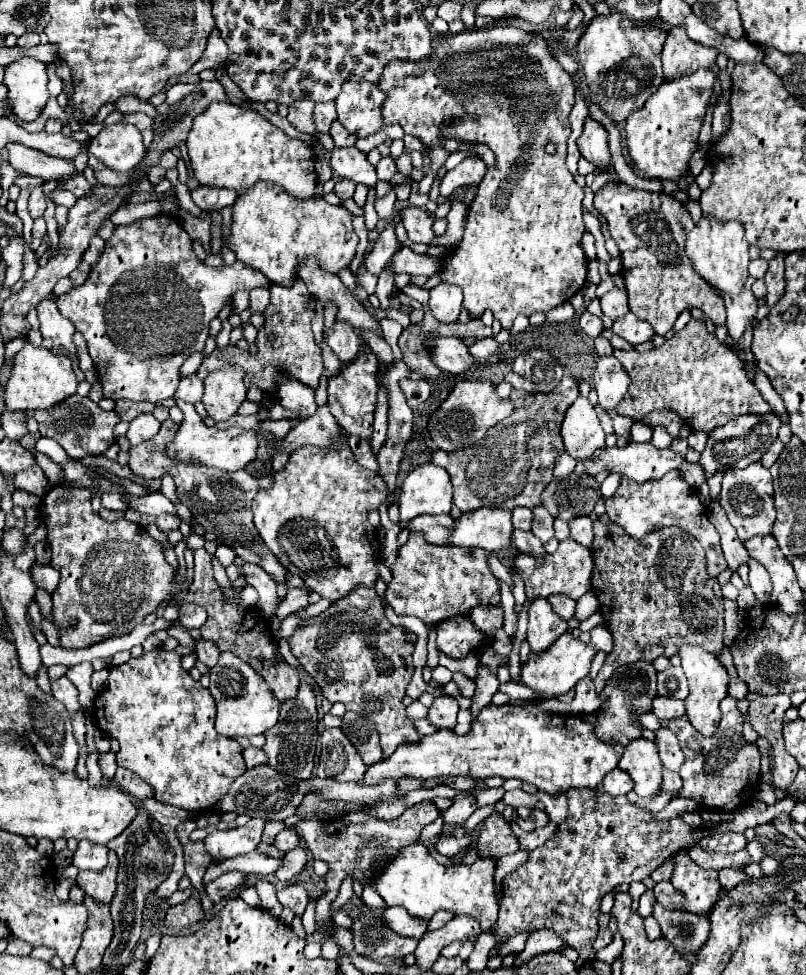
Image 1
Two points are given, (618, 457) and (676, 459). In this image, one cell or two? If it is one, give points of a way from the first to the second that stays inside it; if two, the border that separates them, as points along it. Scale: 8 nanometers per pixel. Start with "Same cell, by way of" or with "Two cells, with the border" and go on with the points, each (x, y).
Same cell, by way of (649, 463), (666, 464)

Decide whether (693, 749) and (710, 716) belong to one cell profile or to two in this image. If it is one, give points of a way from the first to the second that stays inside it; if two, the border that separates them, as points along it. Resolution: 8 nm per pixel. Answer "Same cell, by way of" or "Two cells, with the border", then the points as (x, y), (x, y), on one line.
Two cells, with the border (685, 715), (687, 715), (687, 719), (690, 720), (692, 726), (700, 734), (707, 737), (713, 736), (720, 725), (721, 701), (727, 695)

